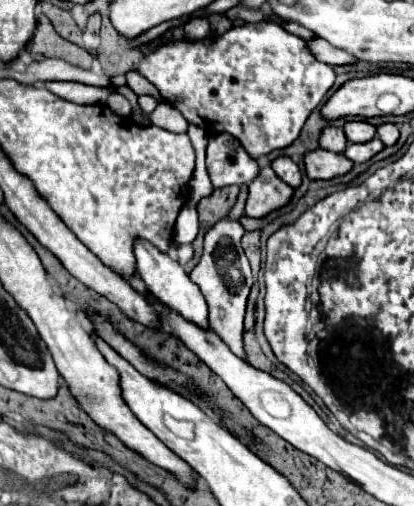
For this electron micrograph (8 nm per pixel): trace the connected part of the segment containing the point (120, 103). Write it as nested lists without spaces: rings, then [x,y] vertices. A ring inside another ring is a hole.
[[[119,92],[117,94],[113,94],[109,100],[107,100],[107,106],[109,108],[113,108],[113,112],[117,112],[119,116],[128,117],[132,112],[132,106],[125,98],[125,96],[121,96]]]

